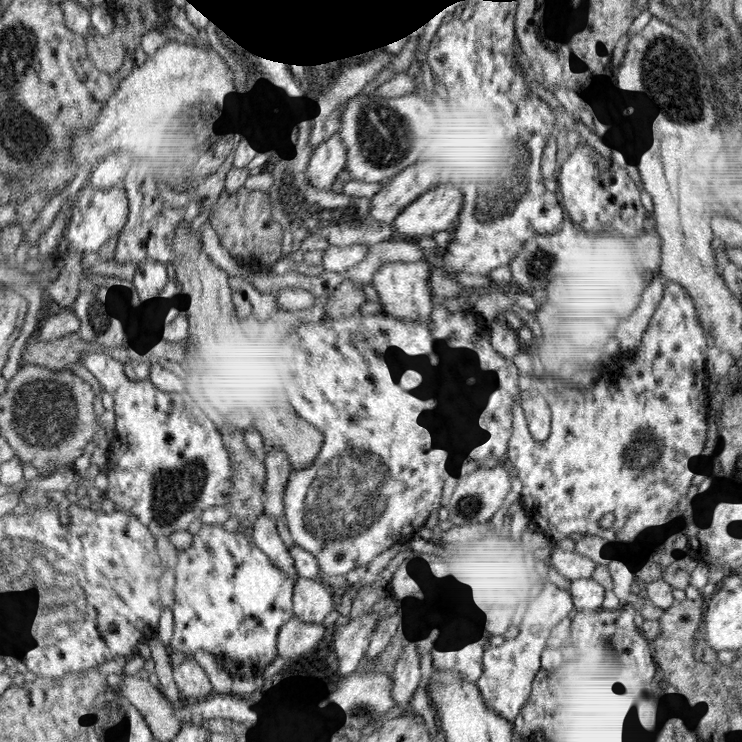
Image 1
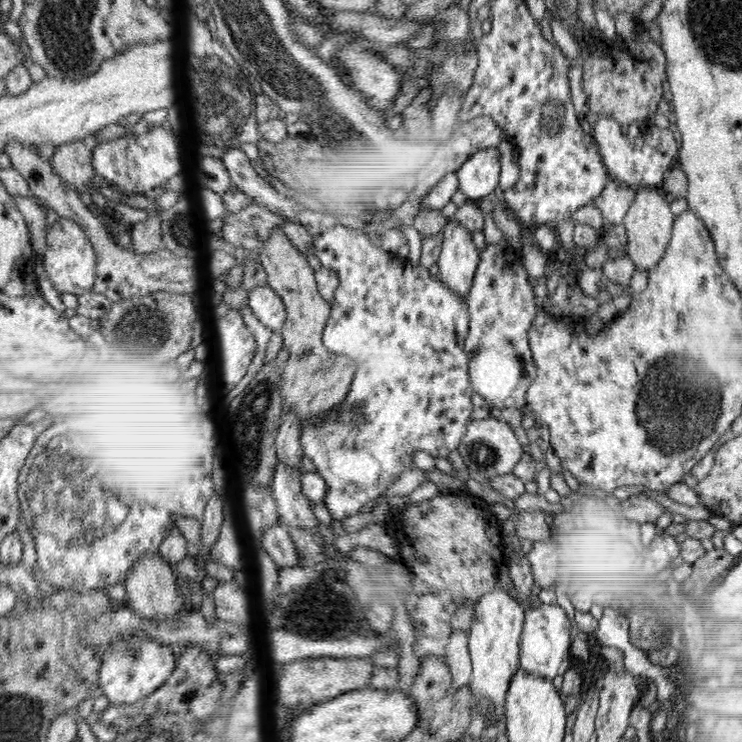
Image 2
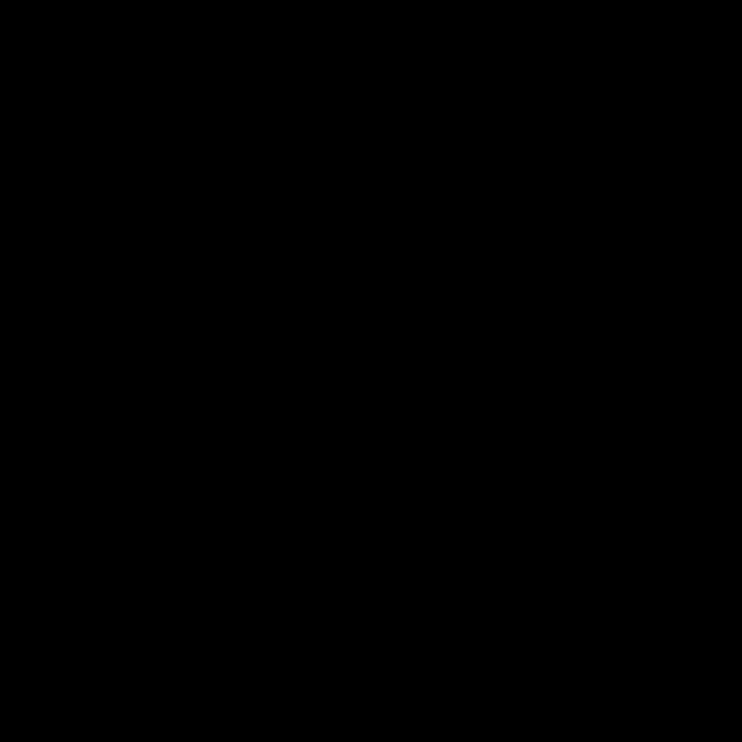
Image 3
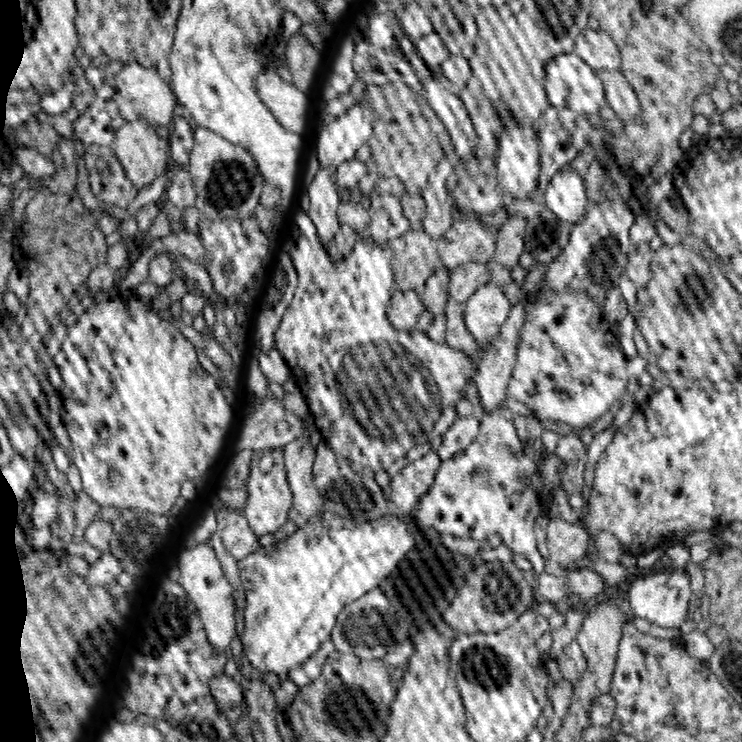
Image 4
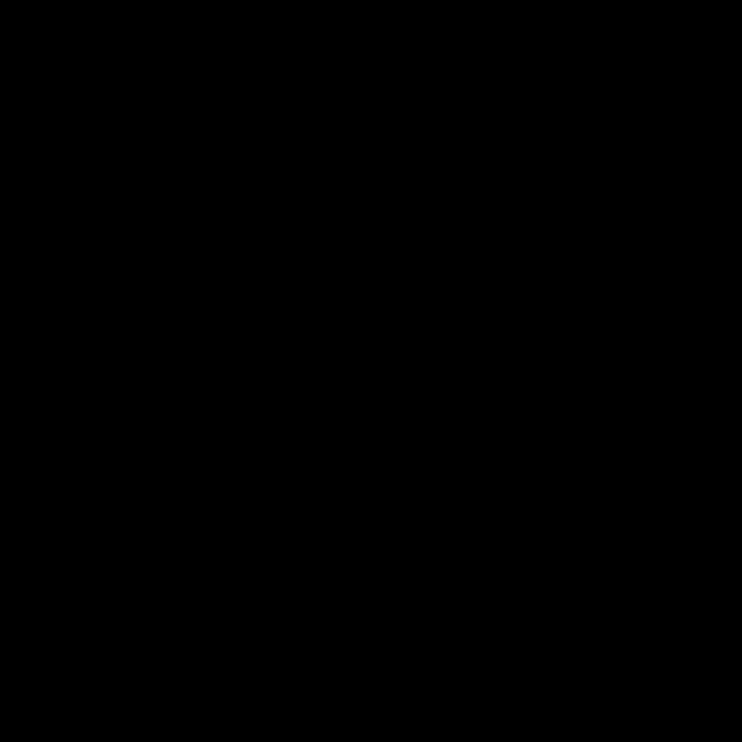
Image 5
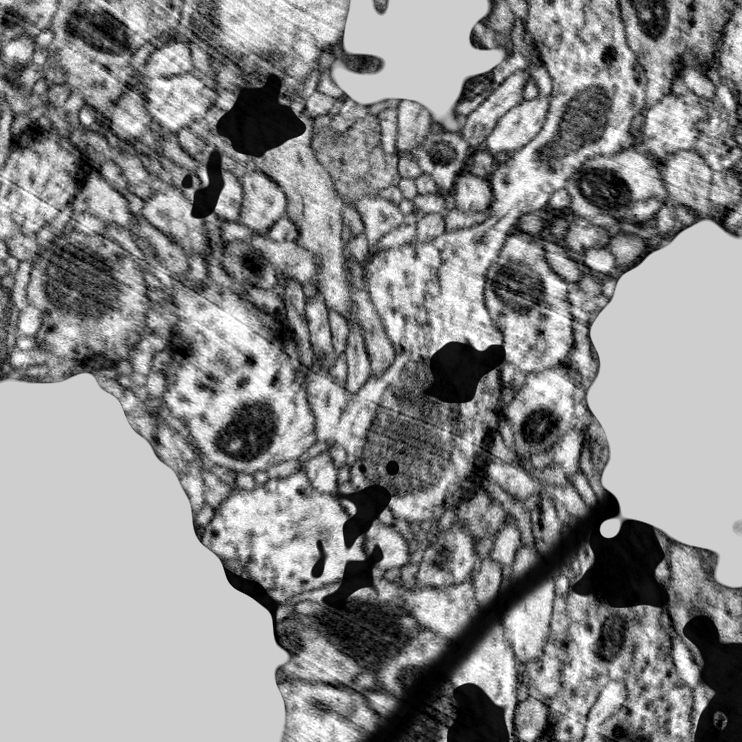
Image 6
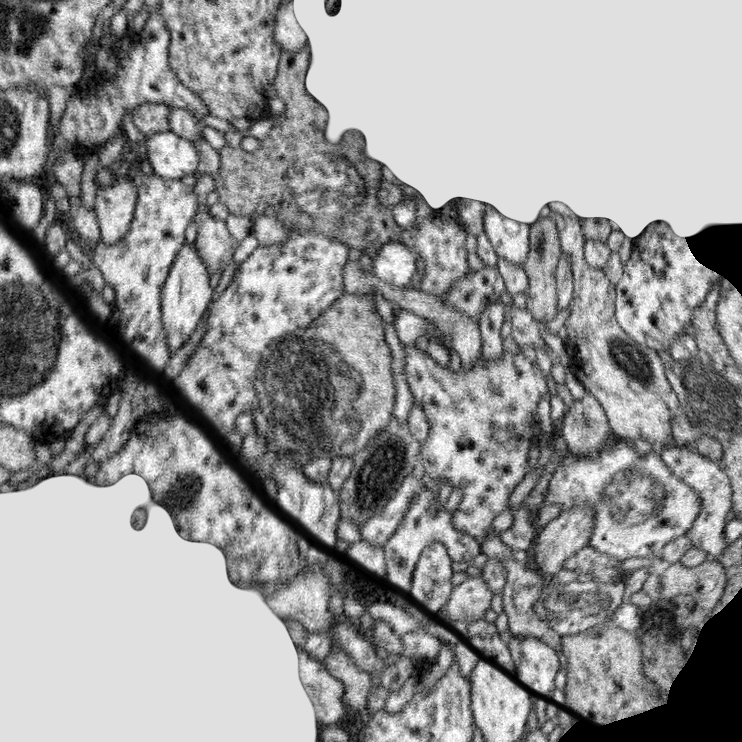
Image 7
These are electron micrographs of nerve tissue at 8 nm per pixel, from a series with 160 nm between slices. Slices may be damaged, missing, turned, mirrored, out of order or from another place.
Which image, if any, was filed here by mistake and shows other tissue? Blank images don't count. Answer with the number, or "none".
none

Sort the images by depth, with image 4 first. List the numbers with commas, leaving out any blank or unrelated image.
4, 6, 1, 2, 7

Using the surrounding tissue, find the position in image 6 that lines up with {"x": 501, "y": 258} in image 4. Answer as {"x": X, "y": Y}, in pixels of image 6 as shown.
{"x": 300, "y": 287}

